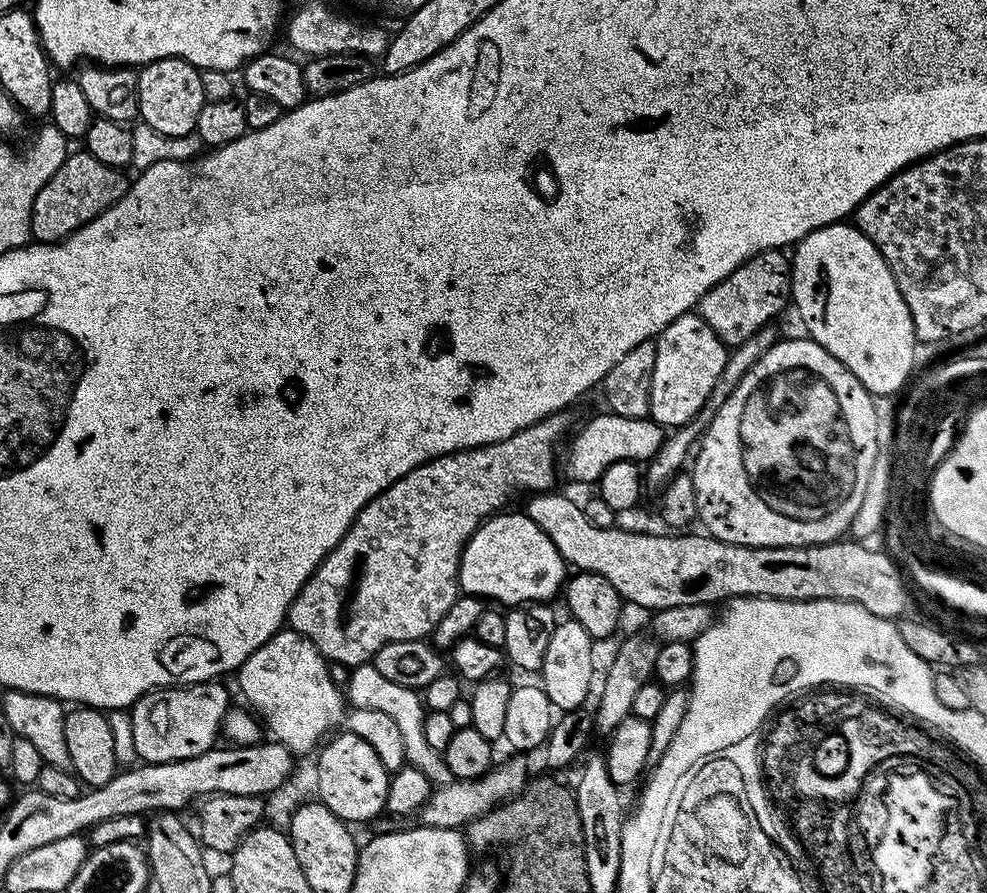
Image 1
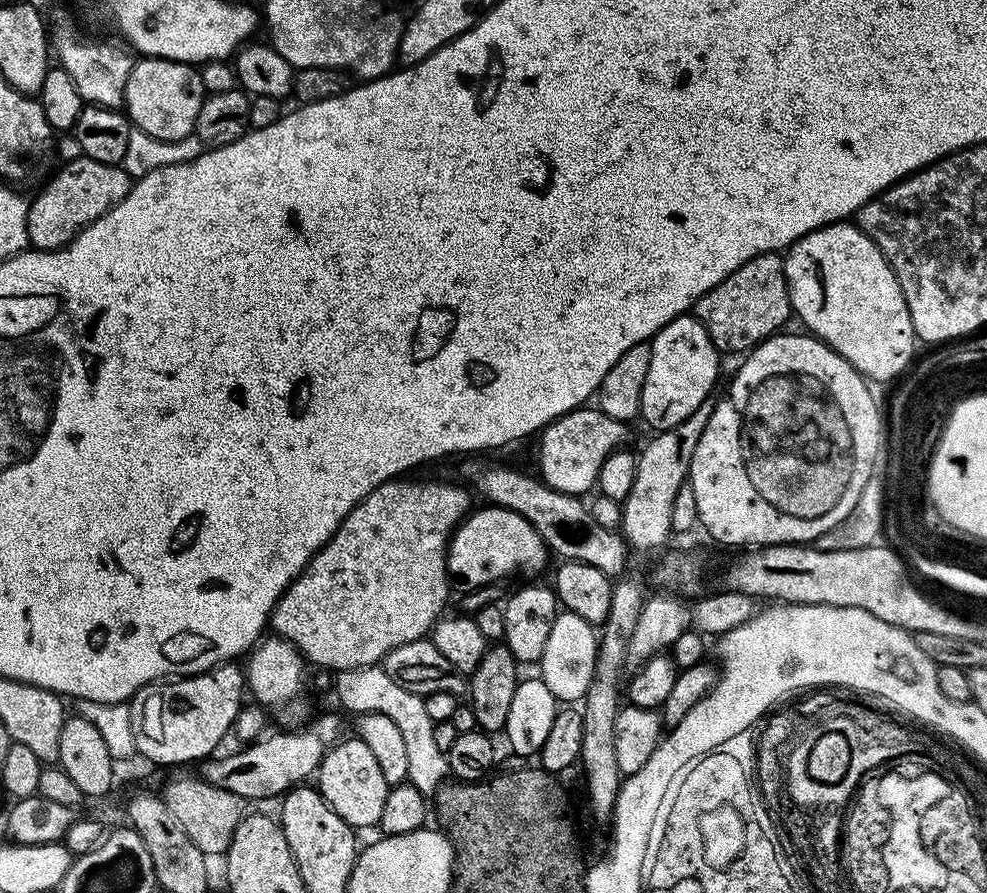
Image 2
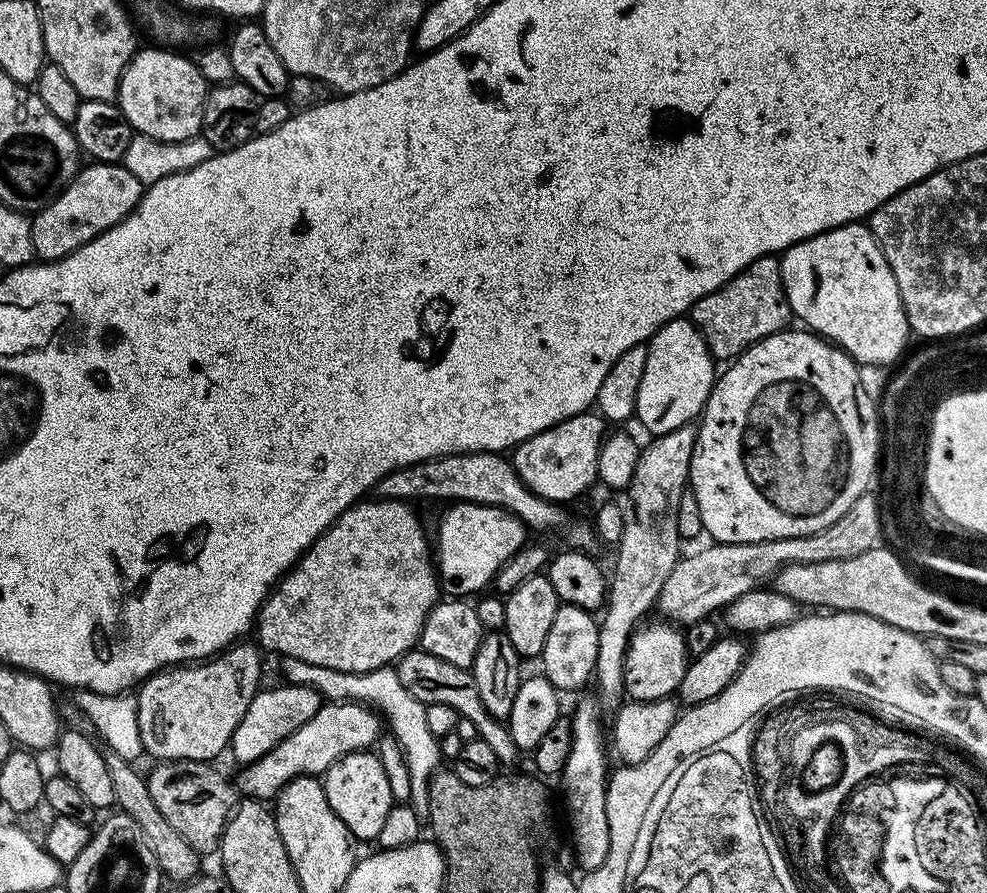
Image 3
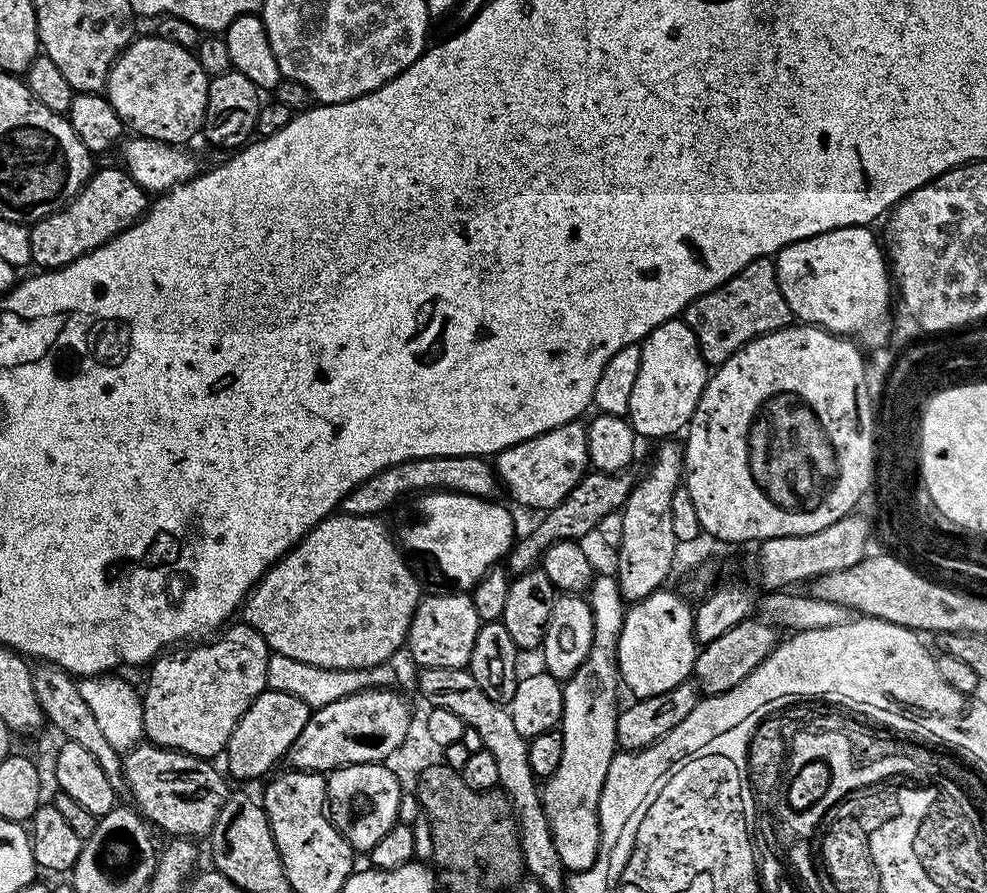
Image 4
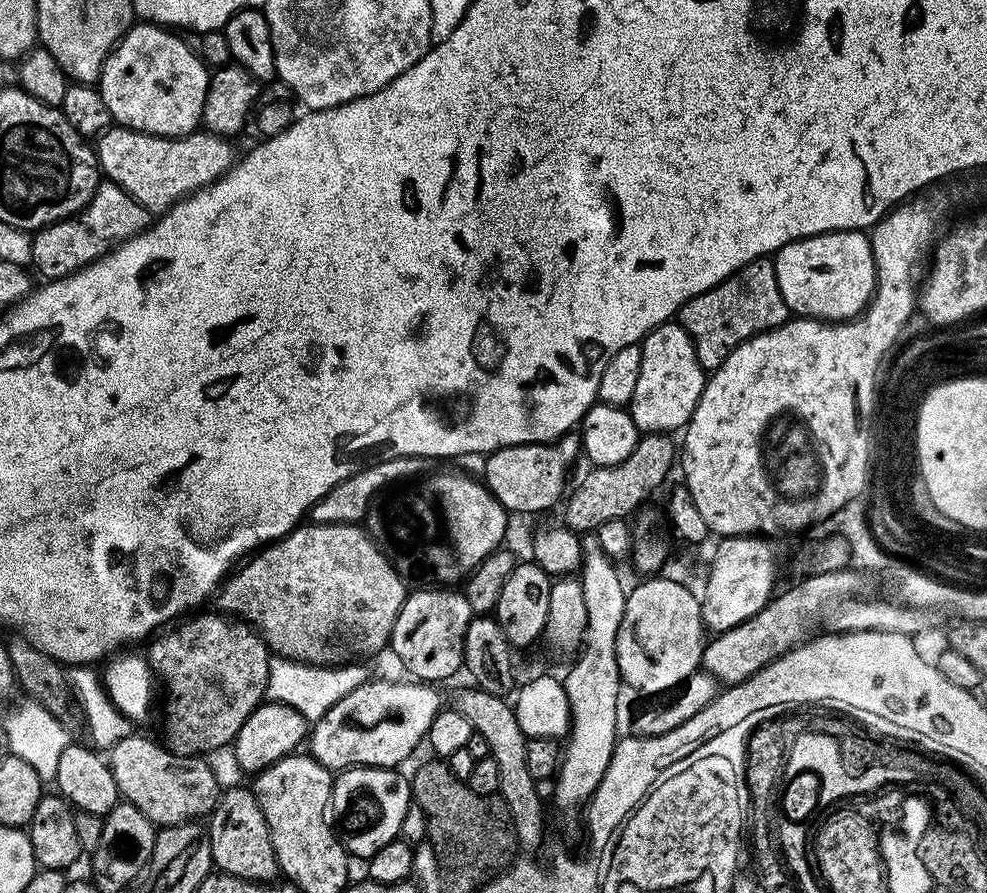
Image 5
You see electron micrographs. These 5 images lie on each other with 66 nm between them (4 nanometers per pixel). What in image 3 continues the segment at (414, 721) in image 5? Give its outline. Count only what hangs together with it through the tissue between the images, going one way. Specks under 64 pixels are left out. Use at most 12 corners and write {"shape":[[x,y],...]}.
{"shape":[[324,702],[234,783],[261,802],[299,776],[323,777],[371,749],[382,720],[369,705]]}

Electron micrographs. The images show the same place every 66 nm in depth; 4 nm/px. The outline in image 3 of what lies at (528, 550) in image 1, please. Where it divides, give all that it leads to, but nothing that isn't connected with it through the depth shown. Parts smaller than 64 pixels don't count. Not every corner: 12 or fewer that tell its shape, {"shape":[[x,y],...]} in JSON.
{"shape":[[456,502],[434,560],[452,598],[483,593],[525,546],[501,508]]}

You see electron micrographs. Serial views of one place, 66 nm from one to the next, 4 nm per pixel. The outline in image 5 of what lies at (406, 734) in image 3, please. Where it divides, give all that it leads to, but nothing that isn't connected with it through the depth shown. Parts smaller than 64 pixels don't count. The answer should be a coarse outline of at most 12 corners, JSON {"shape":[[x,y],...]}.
{"shape":[[273,655],[269,701],[293,707],[308,722],[362,686],[364,664]]}

